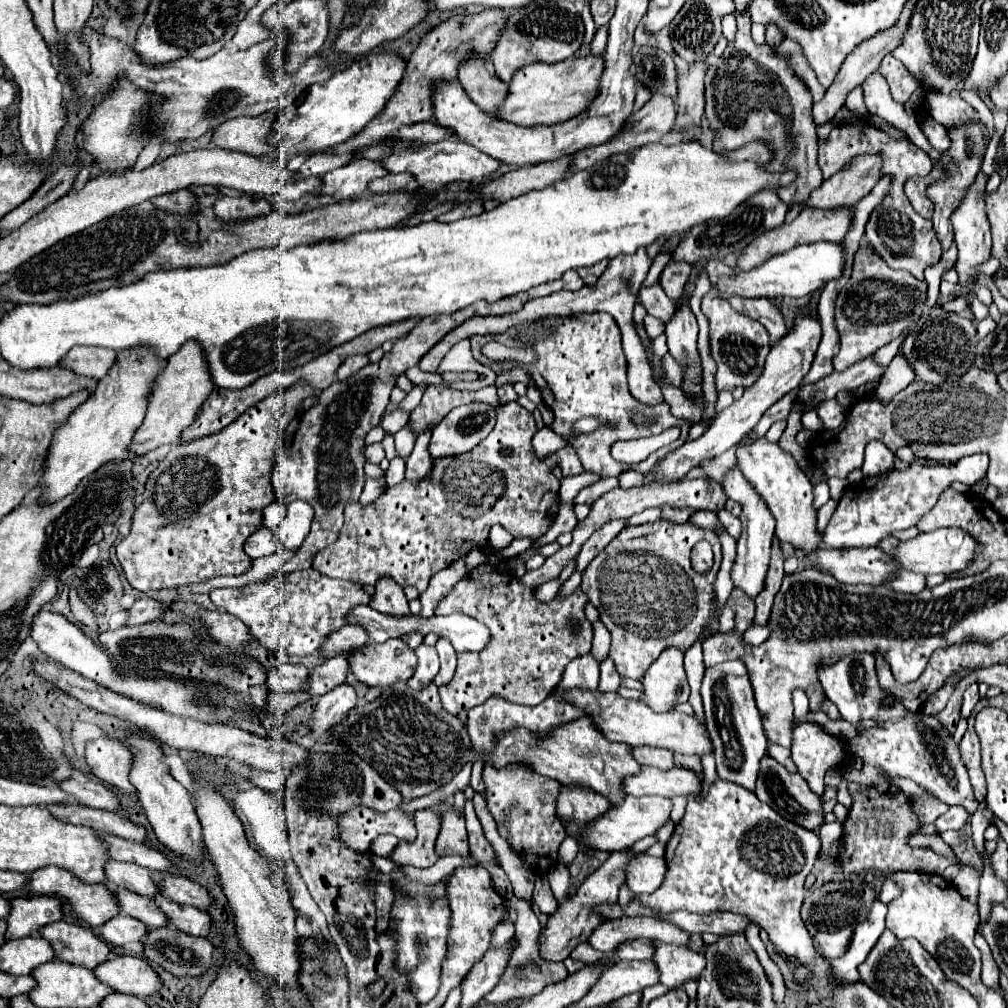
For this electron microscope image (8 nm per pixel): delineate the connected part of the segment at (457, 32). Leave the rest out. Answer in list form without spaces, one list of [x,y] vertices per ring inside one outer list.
[[[486,9],[478,15],[454,15],[454,17],[446,19],[444,23],[440,23],[438,27],[434,27],[428,35],[422,37],[420,45],[416,47],[416,51],[408,59],[402,81],[398,83],[394,97],[390,97],[390,101],[386,103],[382,113],[378,117],[374,117],[360,133],[350,137],[348,141],[344,141],[328,151],[308,157],[297,171],[295,178],[306,179],[310,175],[320,177],[340,165],[348,165],[352,159],[356,159],[356,155],[362,149],[388,141],[390,137],[394,137],[398,133],[400,127],[414,125],[420,121],[430,121],[430,113],[434,113],[430,109],[430,77],[454,77],[456,79],[458,67],[464,61],[464,57],[470,55],[470,51],[478,51],[478,53],[490,57],[490,53],[498,41],[498,33],[506,27],[506,17],[508,15],[504,11]]]

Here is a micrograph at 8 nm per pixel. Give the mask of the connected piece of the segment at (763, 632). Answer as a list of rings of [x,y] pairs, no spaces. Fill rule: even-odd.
[[[752,623],[752,627],[745,631],[743,634],[743,639],[747,644],[753,644],[754,646],[758,646],[766,639],[770,637],[770,629],[768,627],[760,627],[760,625],[754,625]]]

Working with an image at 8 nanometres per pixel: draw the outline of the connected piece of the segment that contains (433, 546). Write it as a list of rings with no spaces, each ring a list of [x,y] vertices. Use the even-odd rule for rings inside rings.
[[[510,403],[498,407],[496,411],[496,427],[490,431],[488,439],[478,443],[470,453],[434,459],[434,471],[430,471],[424,479],[412,481],[408,485],[386,487],[384,493],[370,505],[362,507],[360,501],[346,505],[344,509],[344,525],[338,533],[338,539],[316,553],[312,567],[318,569],[326,577],[346,579],[358,585],[376,585],[380,577],[392,577],[398,585],[414,585],[418,593],[426,591],[428,581],[434,573],[450,567],[452,561],[466,557],[472,549],[488,547],[488,533],[492,525],[506,527],[514,537],[542,537],[550,529],[554,521],[554,503],[558,501],[560,481],[550,473],[554,465],[562,469],[562,477],[584,473],[578,453],[574,447],[566,445],[564,449],[552,453],[550,457],[540,459],[534,453],[532,437],[538,431],[532,413],[528,413],[522,405]]]

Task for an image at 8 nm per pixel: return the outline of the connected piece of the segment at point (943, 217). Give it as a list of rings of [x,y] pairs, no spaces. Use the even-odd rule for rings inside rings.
[[[970,125],[970,129],[960,129],[958,133],[950,133],[950,139],[954,141],[954,149],[948,149],[944,157],[940,159],[942,167],[946,169],[946,179],[938,181],[938,185],[930,185],[928,197],[934,201],[934,231],[938,235],[938,241],[942,243],[942,249],[946,251],[954,239],[952,235],[952,221],[950,215],[960,207],[960,203],[966,197],[968,187],[974,183],[976,173],[980,169],[980,151],[984,145],[988,145],[988,139],[982,137],[982,127],[980,125]]]

